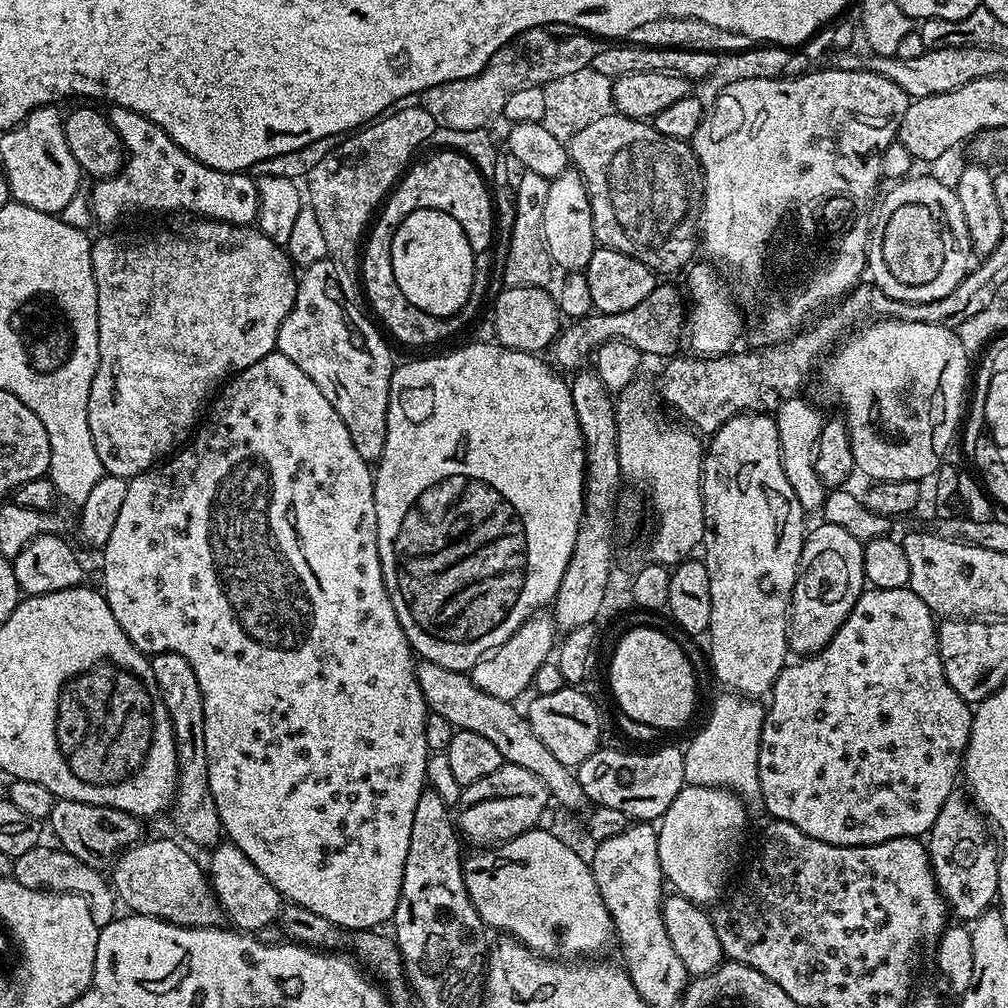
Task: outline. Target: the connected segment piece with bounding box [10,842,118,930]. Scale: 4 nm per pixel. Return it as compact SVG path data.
M41 842L35 848L26 850L26 854L15 856L10 873L12 879L22 882L22 886L30 886L30 890L65 892L82 898L94 909L96 924L101 930L104 929L118 915L118 897L109 877L101 869L86 866L86 862L78 862L74 854L65 852L63 848L59 846L47 848L46 844Z

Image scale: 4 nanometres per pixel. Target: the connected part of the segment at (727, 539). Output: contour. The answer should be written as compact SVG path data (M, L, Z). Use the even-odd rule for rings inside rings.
M771 415L732 417L711 433L709 440L712 441L706 444L700 489L704 499L702 559L710 574L710 622L706 633L712 647L710 672L733 693L764 698L771 693L790 656L788 612L792 609L792 591L800 573L800 555L806 539L806 513L794 490L790 490L790 482L786 482L786 474L780 465L778 426Z

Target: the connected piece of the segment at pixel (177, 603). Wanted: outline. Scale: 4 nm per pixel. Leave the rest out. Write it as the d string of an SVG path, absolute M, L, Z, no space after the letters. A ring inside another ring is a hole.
M275 351L266 354L266 358L254 362L254 366L237 372L221 387L206 419L195 429L190 442L185 443L171 458L157 463L147 472L133 476L128 481L126 498L122 501L122 510L118 514L118 519L114 521L114 531L110 534L110 542L106 542L106 546L102 550L102 556L104 556L102 595L104 601L110 606L118 626L122 626L126 638L130 638L130 642L134 642L137 650L145 654L157 652L182 654L182 658L186 658L186 662L190 664L190 670L194 670L194 678L198 678L198 690L202 690L210 794L214 794L214 806L218 810L223 835L231 844L238 846L238 850L242 850L242 854L246 854L246 858L250 858L250 862L254 862L254 866L258 866L258 871L280 891L285 901L318 914L318 918L326 918L326 922L336 925L341 930L347 930L347 928L352 928L351 930L376 930L384 926L380 924L387 925L396 912L398 898L402 890L402 874L406 866L406 850L410 850L410 826L414 822L414 806L418 806L418 798L426 790L424 779L428 776L428 759L430 759L430 753L426 746L426 718L429 710L427 702L422 698L422 690L418 686L418 678L416 677L418 660L398 622L398 614L390 602L382 578L382 562L378 558L378 538L376 537L373 483L373 469L370 467L369 461L364 460L362 454L358 454L358 450L354 450L354 442L350 442L350 430L346 430L346 422L342 422L338 410L334 410L334 406L330 406L330 402L326 402L326 394L322 394L322 390L318 390L318 386L314 386L314 382L310 382L310 378L306 374L302 374L302 370L298 370L298 366L294 366L294 362L290 362L290 358Z

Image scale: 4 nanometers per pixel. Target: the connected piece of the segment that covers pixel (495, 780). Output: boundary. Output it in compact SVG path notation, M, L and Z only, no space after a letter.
M502 765L494 774L478 778L478 782L467 785L460 796L460 813L455 813L454 820L458 832L472 846L495 846L536 827L538 816L550 804L548 788L522 766Z

